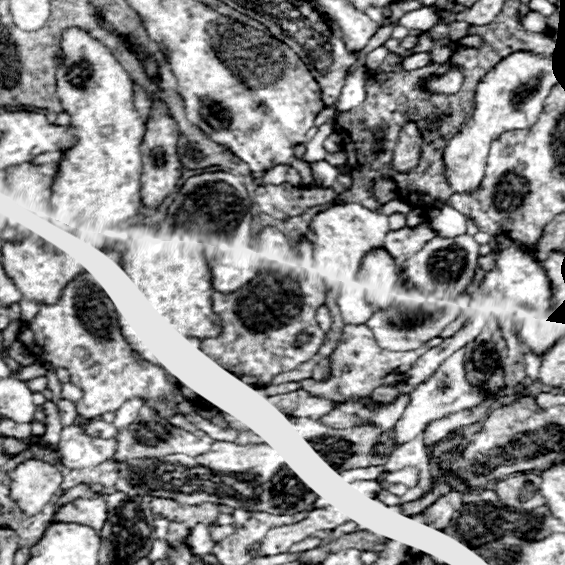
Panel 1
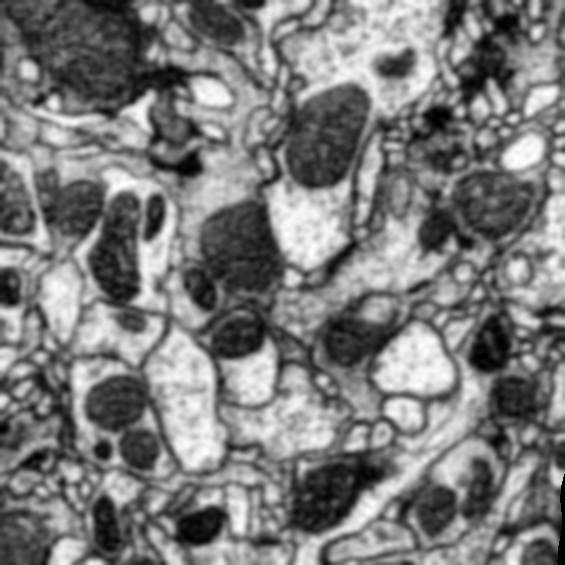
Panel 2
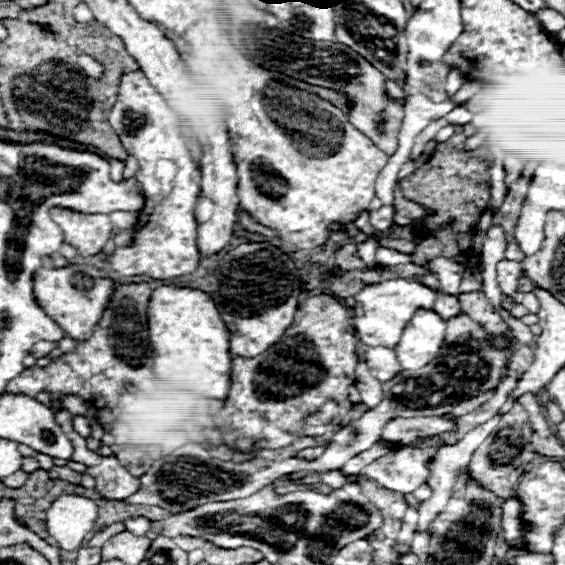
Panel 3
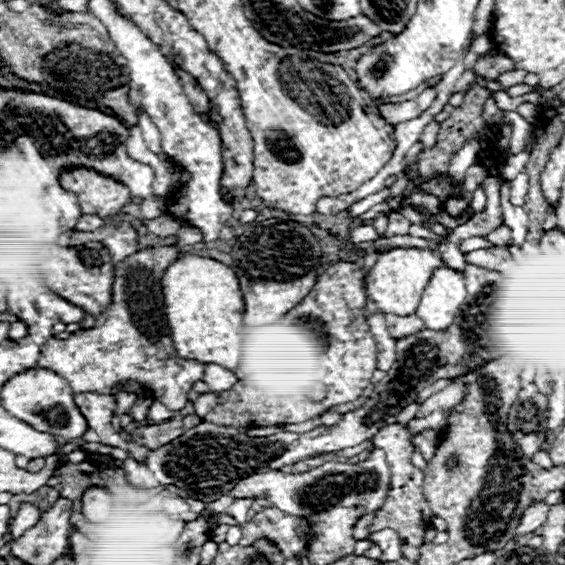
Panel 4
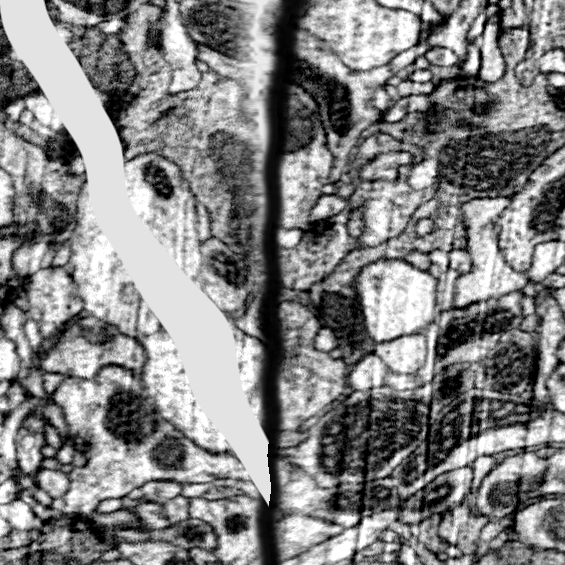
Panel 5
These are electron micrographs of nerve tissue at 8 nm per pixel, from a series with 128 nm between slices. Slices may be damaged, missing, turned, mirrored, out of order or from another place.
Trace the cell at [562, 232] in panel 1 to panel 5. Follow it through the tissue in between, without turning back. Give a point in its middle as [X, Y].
[553, 328]

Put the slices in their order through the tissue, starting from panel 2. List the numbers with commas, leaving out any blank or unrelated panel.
2, 5, 1, 3, 4

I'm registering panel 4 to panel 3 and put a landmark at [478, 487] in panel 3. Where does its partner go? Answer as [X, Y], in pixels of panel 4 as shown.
[502, 456]

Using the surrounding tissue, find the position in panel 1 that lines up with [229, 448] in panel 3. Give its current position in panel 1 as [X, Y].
[189, 407]

